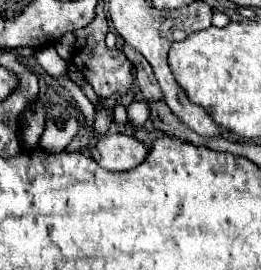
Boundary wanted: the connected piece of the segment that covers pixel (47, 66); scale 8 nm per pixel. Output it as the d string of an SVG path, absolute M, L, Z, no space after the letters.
M46 45L36 51L36 61L48 75L66 75L66 61L56 53L54 45Z

